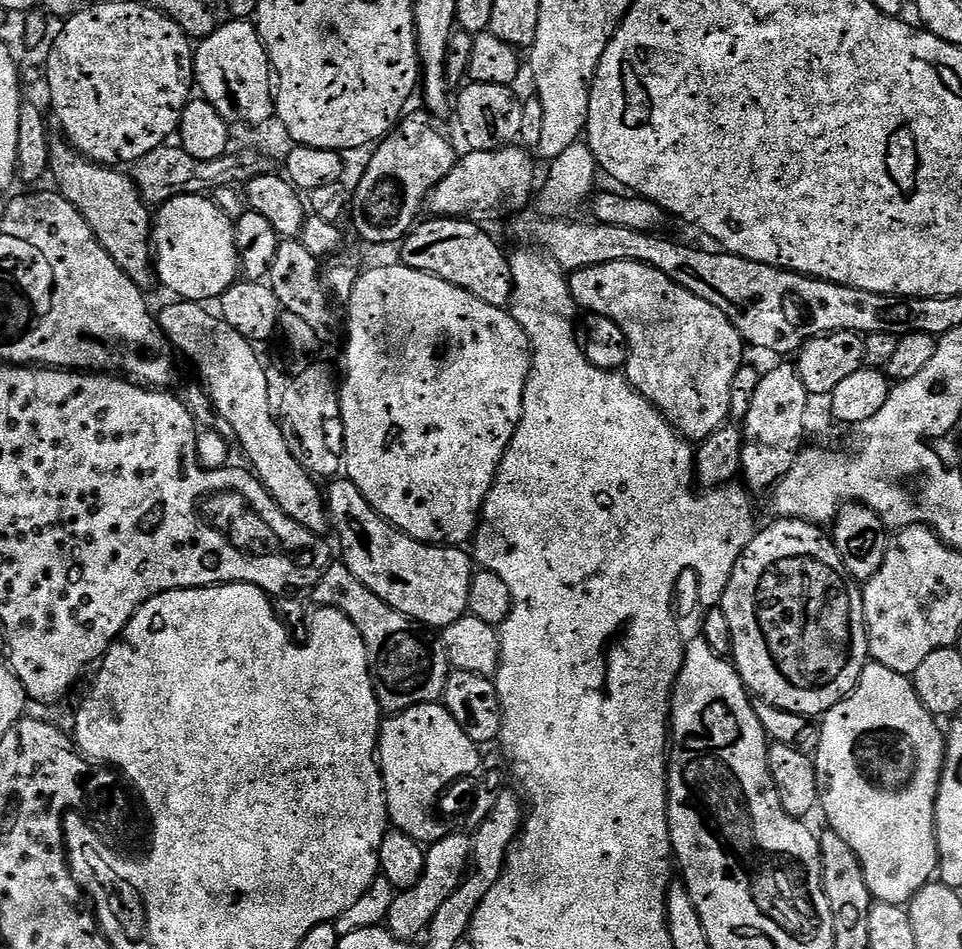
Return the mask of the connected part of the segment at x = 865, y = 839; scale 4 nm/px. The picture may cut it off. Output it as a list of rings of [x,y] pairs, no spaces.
[[[869,662],[862,670],[860,680],[856,688],[838,706],[834,706],[829,712],[824,713],[822,723],[818,728],[818,739],[814,749],[814,763],[816,765],[816,777],[820,787],[819,807],[824,808],[824,816],[828,819],[827,827],[831,831],[842,834],[842,838],[858,854],[858,862],[864,871],[866,886],[872,891],[873,897],[882,904],[907,905],[917,892],[930,883],[937,875],[940,855],[936,849],[936,799],[938,798],[938,786],[944,769],[944,741],[945,733],[940,732],[937,717],[926,710],[926,706],[918,698],[916,685],[911,679],[894,670],[886,670],[886,666],[875,662]]]

